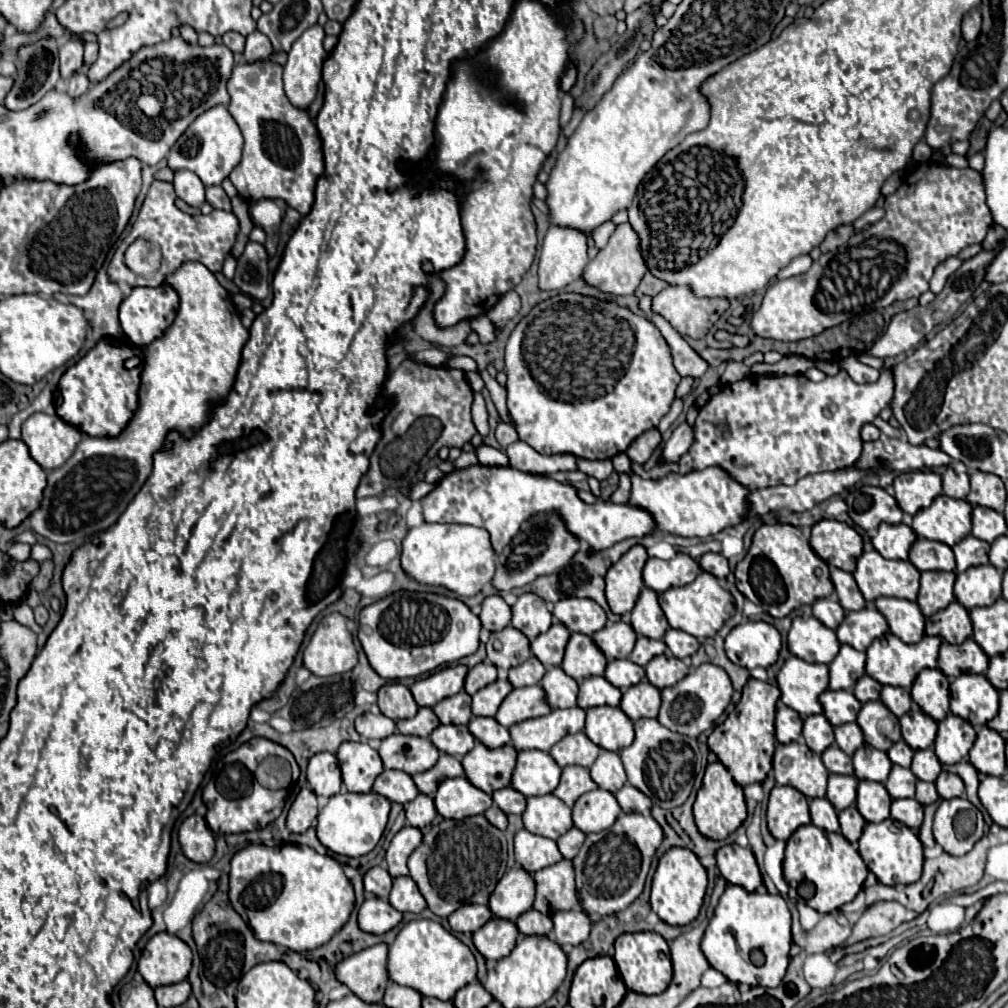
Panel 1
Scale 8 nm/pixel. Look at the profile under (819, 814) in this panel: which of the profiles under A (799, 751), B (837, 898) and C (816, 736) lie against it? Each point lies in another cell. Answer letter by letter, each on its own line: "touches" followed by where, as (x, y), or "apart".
A: touches (817, 797)
B: touches (824, 829)
C: apart

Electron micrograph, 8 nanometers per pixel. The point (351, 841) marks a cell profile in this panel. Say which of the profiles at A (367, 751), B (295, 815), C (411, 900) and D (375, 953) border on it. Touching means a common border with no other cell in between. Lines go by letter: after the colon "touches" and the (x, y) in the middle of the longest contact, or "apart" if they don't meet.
A: touches (357, 792)
B: touches (316, 817)
C: apart
D: apart

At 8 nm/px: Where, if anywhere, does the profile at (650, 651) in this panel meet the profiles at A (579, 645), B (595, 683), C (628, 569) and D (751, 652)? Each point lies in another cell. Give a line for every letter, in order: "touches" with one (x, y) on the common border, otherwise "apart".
A: apart
B: apart
C: apart
D: apart

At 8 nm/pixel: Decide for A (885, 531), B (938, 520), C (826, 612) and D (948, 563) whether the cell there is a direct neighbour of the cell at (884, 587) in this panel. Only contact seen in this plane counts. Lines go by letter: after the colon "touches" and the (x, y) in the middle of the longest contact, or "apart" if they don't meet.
A: touches (888, 557)
B: apart
C: apart
D: touches (914, 565)

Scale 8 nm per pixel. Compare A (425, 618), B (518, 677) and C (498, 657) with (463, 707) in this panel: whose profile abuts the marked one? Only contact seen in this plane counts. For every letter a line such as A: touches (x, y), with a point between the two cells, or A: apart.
A: apart
B: apart
C: apart

